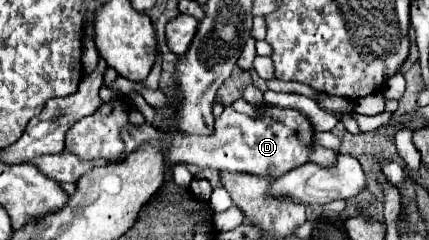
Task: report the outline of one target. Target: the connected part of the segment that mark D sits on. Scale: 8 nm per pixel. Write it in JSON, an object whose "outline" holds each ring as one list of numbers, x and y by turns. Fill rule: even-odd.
{"outline":[[226,106,224,112,216,118,214,132,208,136,164,136,160,134,154,126,150,124,140,124,132,126,128,124,128,130,124,130,124,150,121,156,127,156,134,148,140,144,154,140,154,138,164,138,172,142,168,150,168,158,172,164,194,164,198,168,214,168,214,170,228,170,228,172,248,172,248,174,258,174,258,176,282,176,292,168,302,166,308,162,308,150,312,148,312,124,310,120,290,108,282,108,282,122,274,122,270,112,262,106,262,118,252,120,246,114,240,114,232,110,232,106]]}

